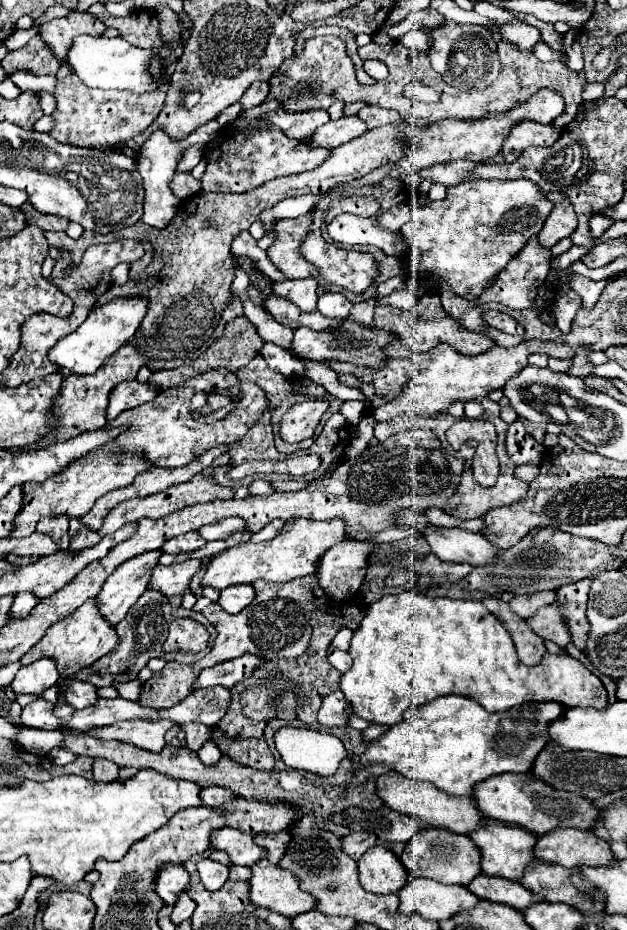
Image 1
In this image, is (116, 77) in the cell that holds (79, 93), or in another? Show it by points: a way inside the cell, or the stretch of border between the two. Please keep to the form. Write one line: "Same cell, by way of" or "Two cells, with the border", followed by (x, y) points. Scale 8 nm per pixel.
Two cells, with the border (73, 71), (89, 88), (131, 91), (134, 92), (136, 95), (146, 95), (146, 93), (158, 91), (160, 87), (163, 87), (167, 84)

